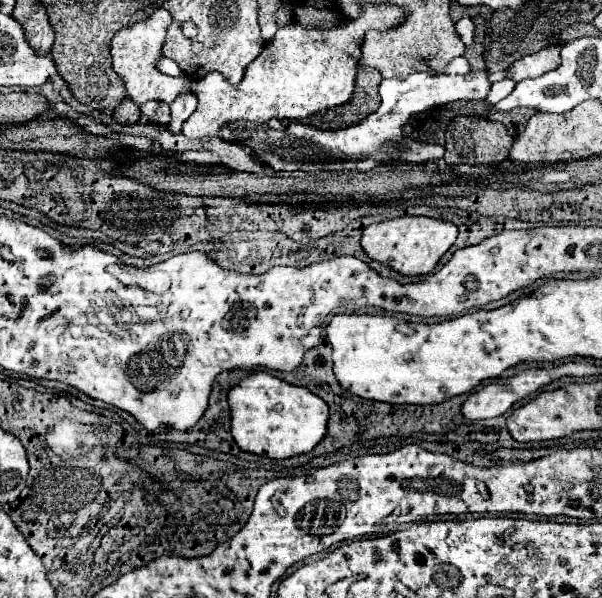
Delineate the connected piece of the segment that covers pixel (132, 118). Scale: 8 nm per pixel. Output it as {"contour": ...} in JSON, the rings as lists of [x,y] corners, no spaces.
{"contour":[[[126,98],[126,100],[114,110],[112,120],[118,122],[118,124],[134,124],[134,122],[138,122],[138,120],[140,120],[138,106],[136,106],[130,98]]]}

